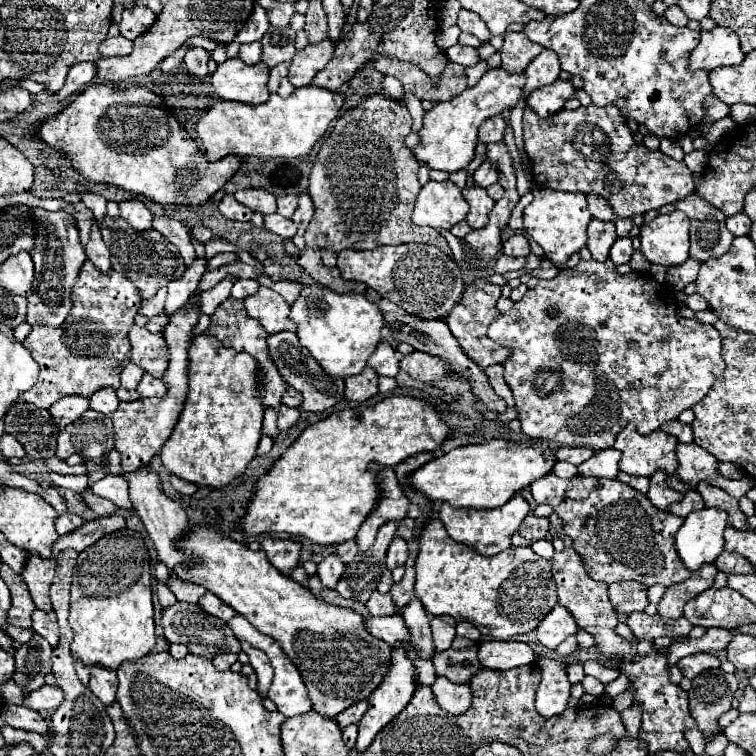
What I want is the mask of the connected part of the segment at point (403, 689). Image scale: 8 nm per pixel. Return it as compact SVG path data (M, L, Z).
M397 646L397 648L393 648L393 660L391 660L391 668L389 668L389 672L387 672L387 676L383 678L383 682L381 682L381 686L369 696L369 710L363 714L363 718L361 718L361 722L359 722L359 736L357 736L357 744L355 744L355 748L357 748L357 752L363 752L363 750L367 750L369 746L371 746L371 742L373 742L373 738L379 734L379 730L389 722L389 720L393 720L407 704L409 704L409 700L413 698L413 692L415 692L415 678L413 678L413 664L411 664L411 660L407 658L407 654L405 654L405 650L401 648L401 646Z

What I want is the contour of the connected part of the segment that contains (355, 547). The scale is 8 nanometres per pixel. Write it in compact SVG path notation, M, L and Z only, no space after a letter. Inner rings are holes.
M347 540L347 542L339 544L339 546L337 546L337 554L341 556L341 560L343 560L345 564L351 562L351 560L359 554L359 544L357 544L357 540Z

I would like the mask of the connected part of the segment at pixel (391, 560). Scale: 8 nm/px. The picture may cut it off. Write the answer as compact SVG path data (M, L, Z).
M393 538L393 542L389 544L389 550L387 550L387 568L393 570L397 566L405 566L409 558L409 550L407 550L407 542L403 538Z

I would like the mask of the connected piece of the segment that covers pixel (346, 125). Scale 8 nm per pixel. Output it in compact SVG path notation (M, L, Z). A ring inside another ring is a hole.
M383 94L365 96L357 108L347 110L337 120L333 132L321 144L321 150L317 154L309 178L309 194L315 204L315 214L305 234L307 248L319 248L319 250L329 248L341 252L345 248L373 250L385 244L421 242L421 244L437 246L445 254L453 256L447 240L435 228L415 226L411 222L411 210L421 190L421 184L417 180L417 160L405 146L405 136L411 132L411 126L413 126L413 118L407 106L401 100L393 100Z

